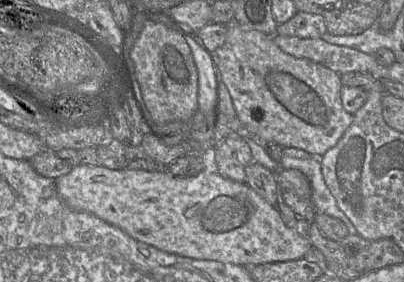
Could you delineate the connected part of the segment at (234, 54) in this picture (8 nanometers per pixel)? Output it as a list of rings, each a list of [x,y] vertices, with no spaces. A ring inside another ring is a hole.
[[[236,22],[223,24],[228,24],[225,42],[211,54],[215,72],[220,73],[230,93],[237,118],[264,148],[264,144],[274,143],[283,148],[304,150],[315,158],[322,157],[338,143],[353,121],[353,115],[343,108],[341,102],[343,85],[340,75],[312,60],[283,52],[269,35],[243,28]]]

